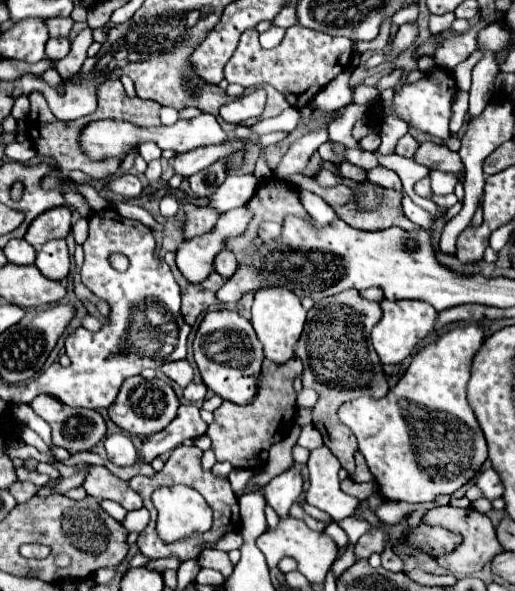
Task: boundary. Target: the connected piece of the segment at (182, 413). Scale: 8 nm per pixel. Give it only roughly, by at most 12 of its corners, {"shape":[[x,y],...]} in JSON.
{"shape":[[182,404],[162,432],[144,440],[138,456],[152,462],[184,440],[204,434],[198,406]]}

